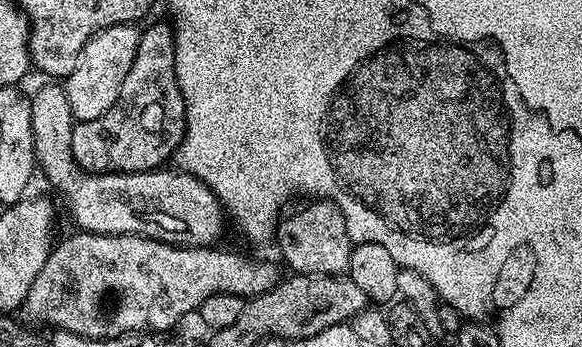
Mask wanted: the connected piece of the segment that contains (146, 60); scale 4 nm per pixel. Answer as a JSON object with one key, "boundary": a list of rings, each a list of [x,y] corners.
{"boundary":[[[167,22],[142,27],[133,68],[125,75],[113,108],[97,116],[97,120],[74,123],[73,156],[81,168],[109,174],[158,170],[183,143],[187,117],[179,81],[175,79],[175,32],[172,23]]]}

